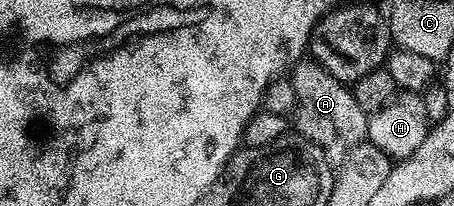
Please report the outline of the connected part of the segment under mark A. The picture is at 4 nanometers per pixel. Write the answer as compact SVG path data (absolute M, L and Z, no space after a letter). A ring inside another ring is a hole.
M312 60L298 61L292 67L288 80L295 90L296 133L314 142L330 164L344 162L356 146L366 141L369 132L369 114L360 107L352 89L346 83L335 80L331 72Z

